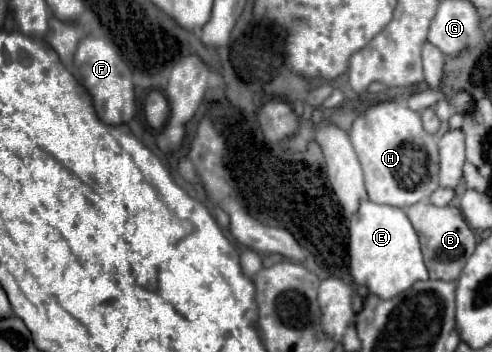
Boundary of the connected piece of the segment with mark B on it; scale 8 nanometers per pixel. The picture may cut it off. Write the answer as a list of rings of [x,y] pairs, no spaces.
[[[416,203],[406,211],[412,227],[416,229],[424,253],[424,263],[428,267],[430,279],[442,279],[442,281],[456,281],[458,275],[462,273],[462,267],[466,265],[466,259],[474,253],[476,247],[476,237],[468,223],[462,217],[462,211],[458,207],[446,205],[446,207],[436,207],[432,203]]]

